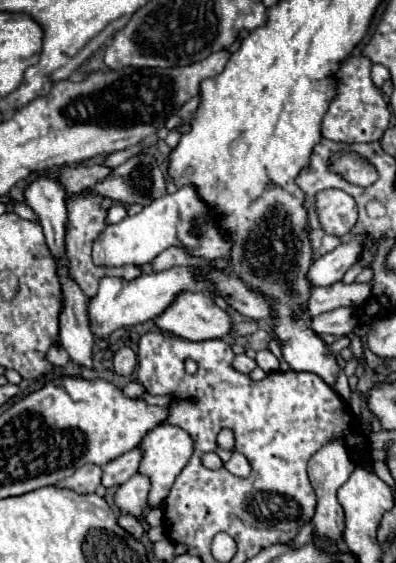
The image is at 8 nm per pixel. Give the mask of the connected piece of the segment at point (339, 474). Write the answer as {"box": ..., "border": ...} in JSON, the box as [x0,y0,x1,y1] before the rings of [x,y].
{"box":[307,438,355,540],"border":[[[333,438],[331,442],[327,442],[323,448],[319,448],[309,464],[307,464],[307,472],[309,472],[309,482],[317,494],[317,512],[313,516],[313,524],[315,524],[315,534],[325,536],[329,540],[339,540],[345,528],[345,516],[343,516],[343,508],[337,502],[337,490],[341,484],[345,484],[345,480],[351,476],[355,468],[355,460],[351,458],[345,442],[341,438]]]}

